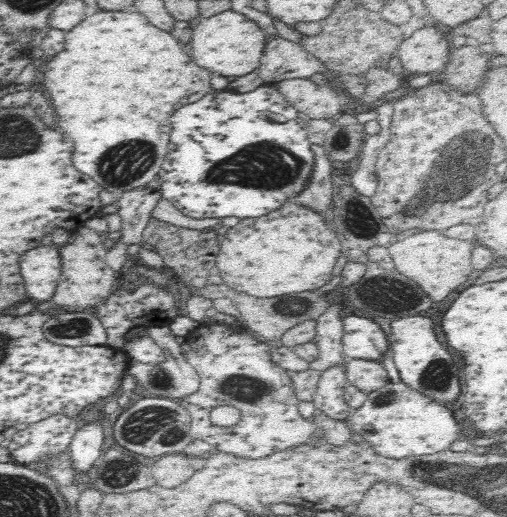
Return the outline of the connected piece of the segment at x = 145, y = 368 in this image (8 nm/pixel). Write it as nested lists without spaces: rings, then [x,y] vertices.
[[[149,326],[146,330],[151,339],[166,352],[165,360],[153,365],[130,359],[126,372],[137,378],[137,383],[139,386],[143,386],[144,392],[149,394],[149,396],[180,400],[183,397],[196,393],[200,388],[200,376],[187,361],[187,357],[181,351],[181,345],[177,343],[177,338],[170,327]]]

